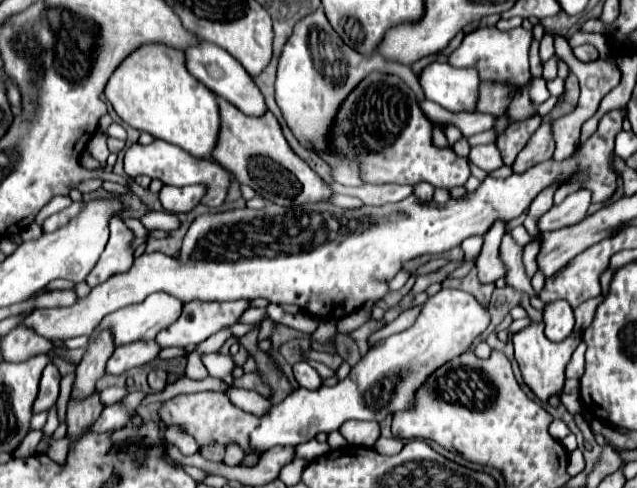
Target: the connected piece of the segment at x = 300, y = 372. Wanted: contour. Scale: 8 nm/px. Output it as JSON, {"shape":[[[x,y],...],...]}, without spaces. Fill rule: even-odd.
{"shape":[[[301,361],[301,363],[295,363],[293,365],[293,375],[297,379],[297,383],[305,389],[319,389],[323,385],[323,379],[321,375],[307,363],[307,361]]]}

